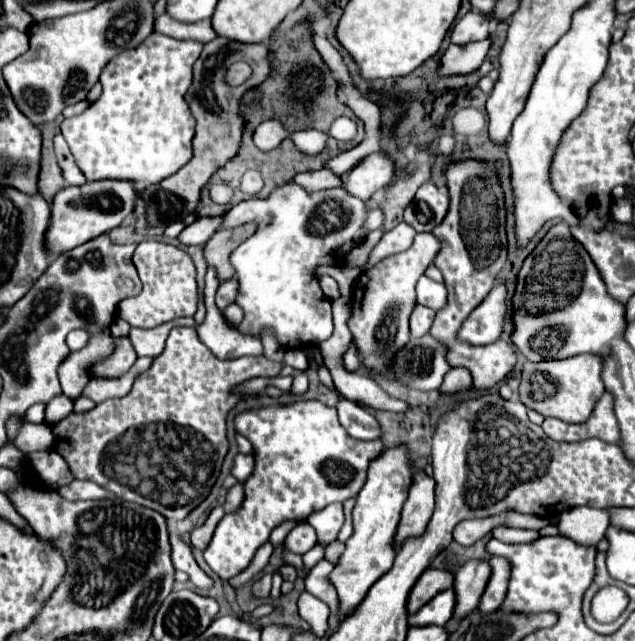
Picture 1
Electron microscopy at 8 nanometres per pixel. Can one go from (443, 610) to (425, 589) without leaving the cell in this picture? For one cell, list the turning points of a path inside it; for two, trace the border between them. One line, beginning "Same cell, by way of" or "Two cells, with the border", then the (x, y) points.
Two cells, with the border (410, 615), (418, 612), (437, 594), (453, 587)

